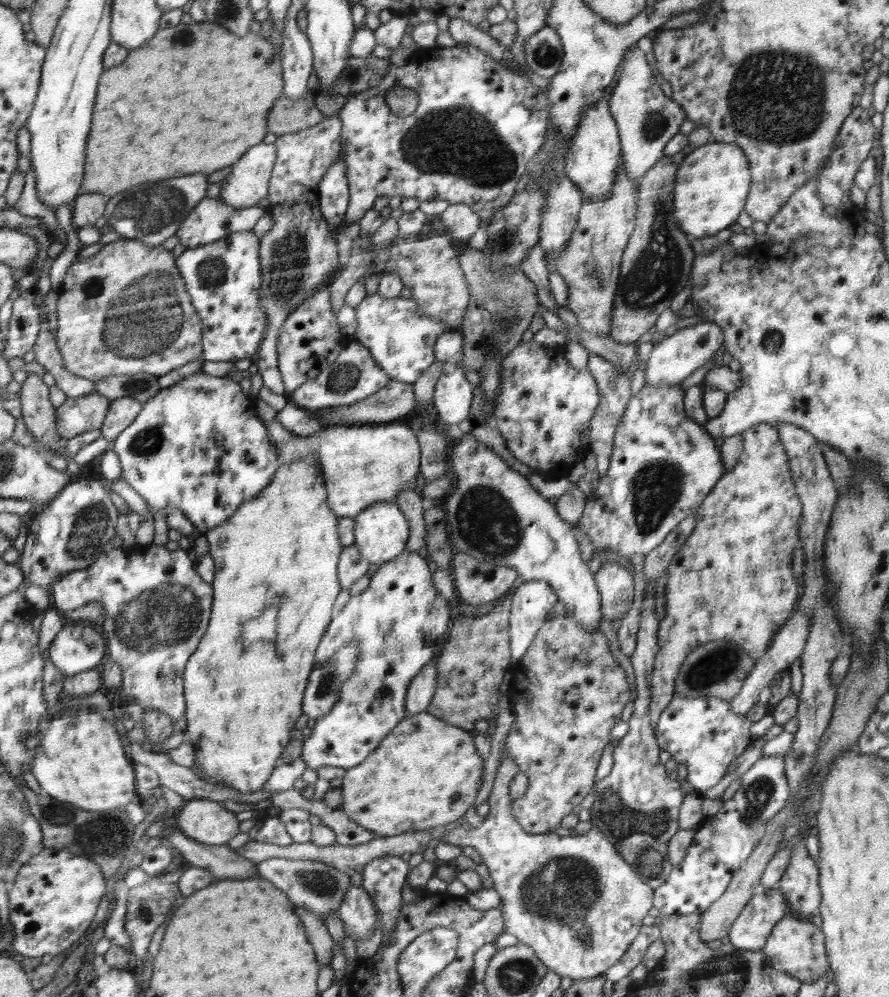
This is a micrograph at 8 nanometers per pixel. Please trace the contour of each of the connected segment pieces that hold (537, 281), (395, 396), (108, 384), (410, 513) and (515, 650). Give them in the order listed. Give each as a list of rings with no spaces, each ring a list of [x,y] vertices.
[[[535,244],[522,261],[520,270],[536,285],[539,304],[557,314],[557,308],[560,306],[550,290],[550,270],[546,264],[545,252],[539,244]]]
[[[391,379],[386,386],[383,386],[378,393],[371,394],[364,401],[355,402],[353,405],[342,405],[331,407],[329,411],[322,412],[321,409],[316,411],[306,409],[306,412],[321,422],[321,427],[340,426],[346,427],[360,424],[387,424],[388,422],[401,421],[410,410],[417,406],[417,400],[414,396],[413,383],[398,382]]]
[[[148,373],[123,374],[98,379],[95,381],[95,391],[116,400],[122,397],[132,397],[146,404],[150,398],[158,394],[160,388],[159,376]]]
[[[407,486],[397,494],[395,503],[407,517],[410,538],[405,544],[408,552],[420,553],[426,545],[426,523],[424,522],[424,502],[416,488]]]
[[[542,580],[524,581],[513,598],[516,598],[516,606],[512,606],[511,665],[514,670],[520,666],[524,653],[559,601],[551,586]]]

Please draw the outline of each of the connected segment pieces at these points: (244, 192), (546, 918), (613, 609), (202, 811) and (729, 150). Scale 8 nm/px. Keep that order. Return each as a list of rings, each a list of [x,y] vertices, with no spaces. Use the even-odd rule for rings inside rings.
[[[260,143],[254,146],[232,166],[230,174],[219,184],[222,192],[218,198],[228,206],[251,207],[257,205],[268,189],[272,166],[278,160],[278,151],[274,143]]]
[[[504,749],[500,766],[496,772],[493,788],[488,797],[488,806],[490,812],[487,817],[482,821],[482,824],[478,828],[471,828],[467,831],[463,827],[457,827],[453,830],[445,831],[443,826],[438,825],[433,831],[429,832],[431,838],[436,838],[440,843],[450,843],[454,846],[472,846],[475,848],[482,857],[483,863],[488,867],[490,876],[492,877],[492,888],[499,894],[500,904],[499,908],[503,910],[504,922],[506,923],[507,932],[513,934],[518,938],[520,943],[527,944],[530,948],[534,949],[540,962],[547,966],[550,971],[557,972],[561,977],[568,976],[574,981],[592,980],[594,977],[600,977],[602,974],[612,966],[615,962],[618,962],[622,958],[622,955],[630,943],[636,938],[642,926],[642,918],[648,914],[648,910],[652,908],[652,888],[650,885],[646,886],[643,879],[638,875],[638,872],[628,863],[620,854],[616,846],[610,841],[607,835],[602,834],[600,829],[593,825],[593,827],[583,835],[568,835],[561,837],[554,831],[547,833],[532,833],[527,832],[520,826],[518,819],[512,815],[511,805],[512,799],[509,797],[510,782],[516,774],[519,773],[519,766],[515,763],[513,756]]]
[[[605,563],[595,574],[599,585],[599,594],[602,596],[602,612],[604,618],[610,620],[622,619],[630,609],[633,598],[633,576],[623,567],[623,563]],[[626,593],[627,606],[616,606],[622,594]]]
[[[210,799],[185,800],[186,806],[178,812],[177,824],[190,838],[207,845],[226,845],[238,834],[238,820],[218,801]]]
[[[709,142],[684,157],[677,174],[674,212],[683,233],[694,238],[710,237],[728,228],[740,216],[752,186],[752,176],[744,151],[734,142]]]

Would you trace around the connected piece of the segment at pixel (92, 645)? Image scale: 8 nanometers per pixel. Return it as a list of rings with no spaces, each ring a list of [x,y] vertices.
[[[78,624],[74,626],[64,626],[47,649],[50,655],[49,660],[53,666],[61,672],[64,672],[67,676],[72,676],[84,673],[86,670],[95,669],[96,664],[102,662],[102,656],[104,656],[106,647],[106,637],[102,638],[96,630]]]

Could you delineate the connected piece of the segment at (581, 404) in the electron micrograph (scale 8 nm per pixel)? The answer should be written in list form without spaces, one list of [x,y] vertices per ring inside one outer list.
[[[533,340],[520,341],[501,362],[502,385],[497,394],[493,425],[499,428],[506,448],[516,460],[526,464],[538,474],[558,480],[567,477],[572,468],[584,460],[588,440],[588,420],[593,417],[594,410],[600,404],[596,392],[595,378],[586,369],[576,370],[562,358],[562,352],[551,355],[548,368],[544,372],[544,345]]]

